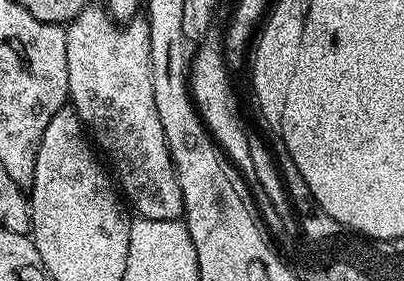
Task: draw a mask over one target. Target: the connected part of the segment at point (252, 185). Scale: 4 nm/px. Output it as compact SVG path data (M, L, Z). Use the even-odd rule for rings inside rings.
M211 27L201 38L198 54L193 54L192 64L188 69L190 91L195 105L198 107L202 120L206 122L206 128L210 136L222 146L230 162L238 169L245 178L246 188L250 191L252 204L260 214L261 220L267 226L282 225L280 215L276 215L276 207L272 207L272 199L268 199L268 191L256 179L256 167L252 167L252 151L248 151L248 133L242 130L242 121L238 118L238 101L234 98L234 89L230 86L231 70L226 64L226 51L224 48L224 33L221 28ZM230 72L230 73L229 73ZM266 221L267 222L266 222Z

